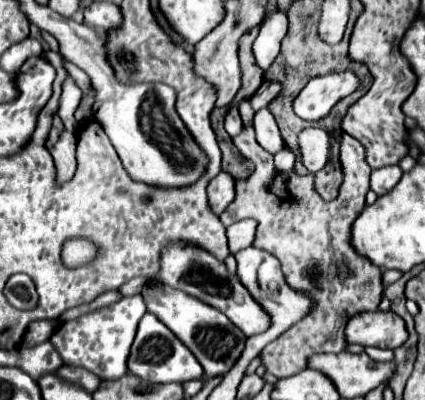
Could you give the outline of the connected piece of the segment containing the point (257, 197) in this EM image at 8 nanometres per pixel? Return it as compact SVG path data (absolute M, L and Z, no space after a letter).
M245 126L241 134L233 138L233 142L239 152L255 164L255 170L249 178L237 180L237 196L221 214L221 222L231 226L245 218L257 220L253 246L273 254L281 262L287 284L313 300L313 308L309 310L307 320L299 320L259 354L265 370L283 378L307 368L305 362L313 354L343 352L347 346L343 336L347 320L357 312L377 310L381 302L385 290L381 284L381 270L367 258L359 256L349 244L351 224L365 208L371 166L365 162L363 144L349 134L343 134L339 158L345 180L339 196L331 202L325 202L313 188L314 174L300 176L295 170L281 172L275 168L273 156L255 140L253 126Z

